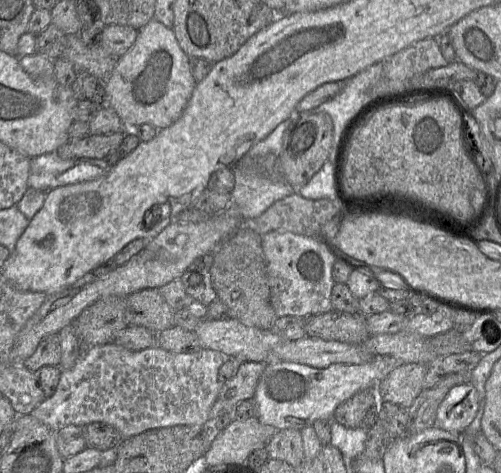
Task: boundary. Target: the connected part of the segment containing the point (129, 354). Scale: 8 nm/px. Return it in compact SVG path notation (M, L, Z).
M113 343L92 346L72 368L62 369L54 394L30 414L55 432L68 425L106 423L115 427L123 439L161 427L203 426L209 420L210 410L219 398L224 384L219 380L219 369L228 359L225 354L210 349L175 353L157 345L141 351L131 351Z

